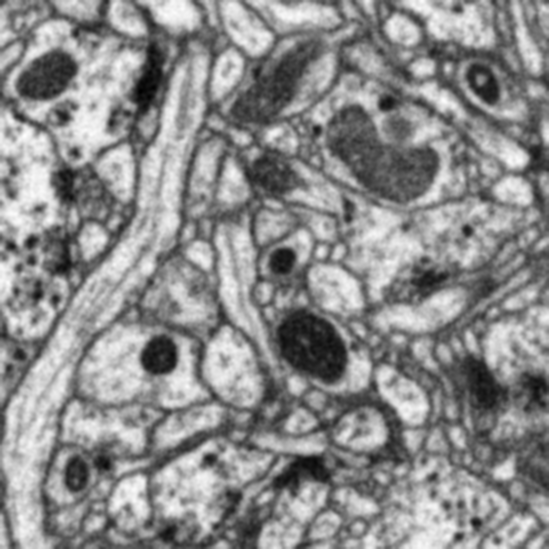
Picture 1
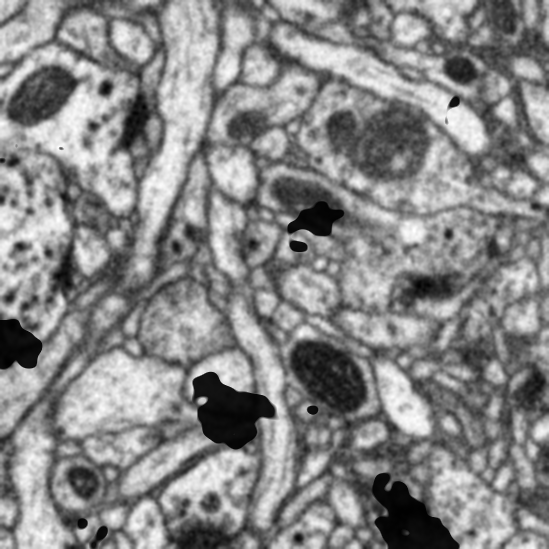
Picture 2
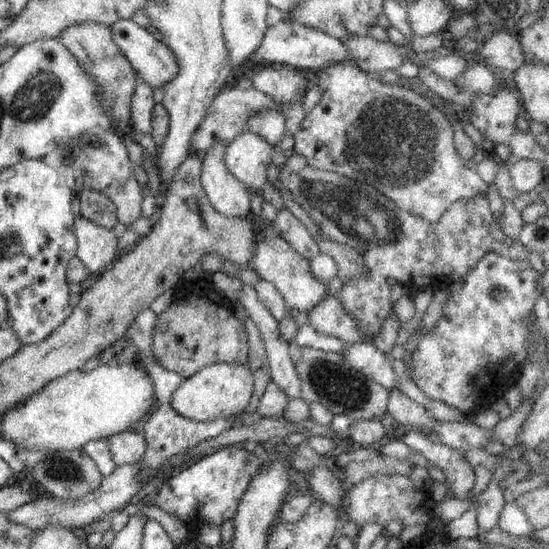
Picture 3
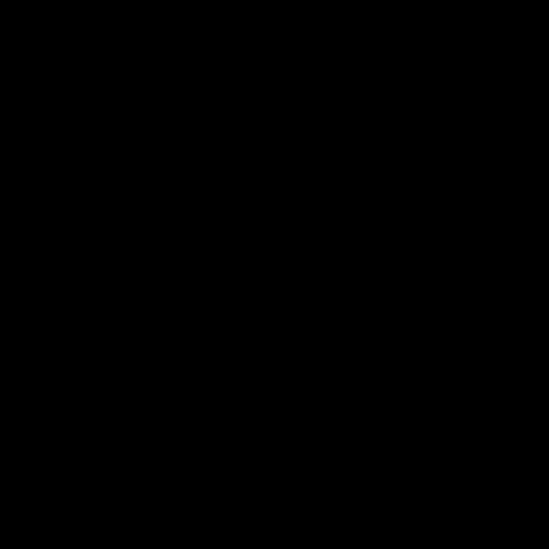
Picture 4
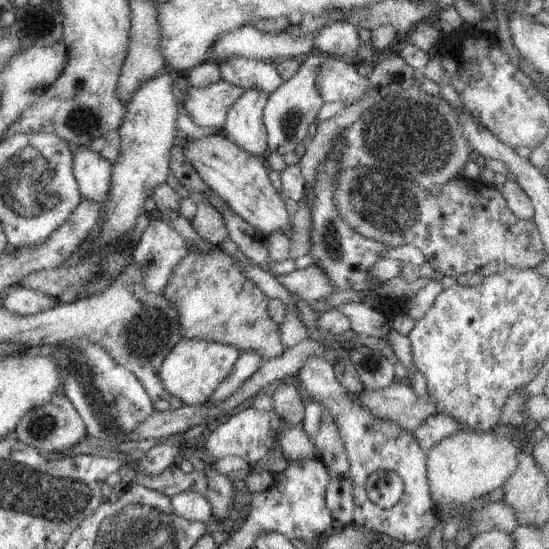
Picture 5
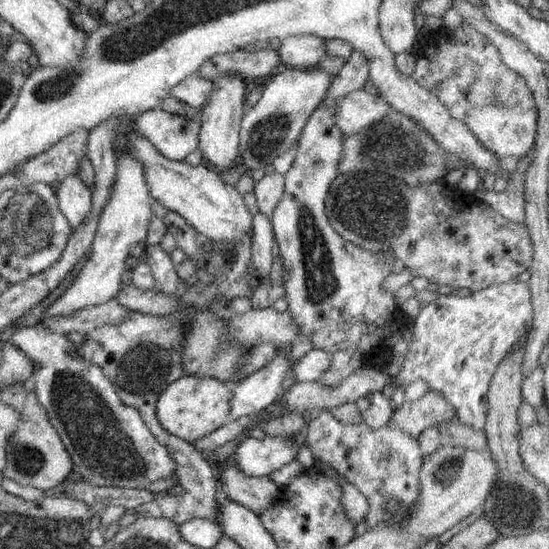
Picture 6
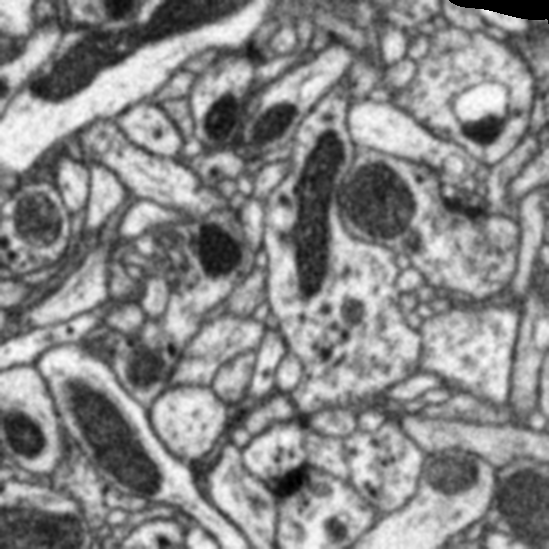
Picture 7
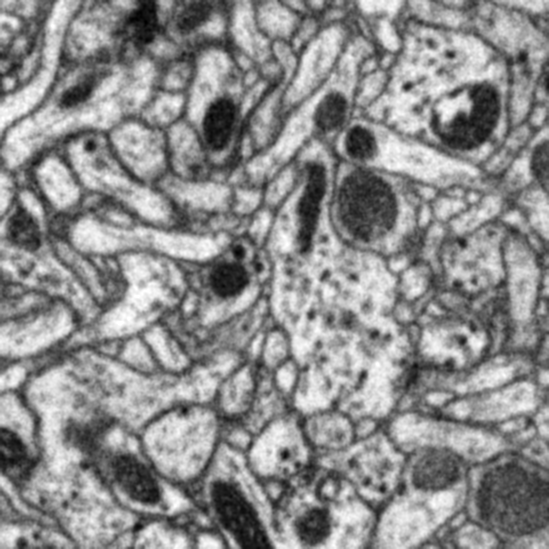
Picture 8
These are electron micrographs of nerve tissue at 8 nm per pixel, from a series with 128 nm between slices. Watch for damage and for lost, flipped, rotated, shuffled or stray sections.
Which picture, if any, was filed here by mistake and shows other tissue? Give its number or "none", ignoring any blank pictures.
none

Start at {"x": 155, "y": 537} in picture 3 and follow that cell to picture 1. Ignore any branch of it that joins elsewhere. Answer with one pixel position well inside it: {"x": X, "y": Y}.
{"x": 128, "y": 508}

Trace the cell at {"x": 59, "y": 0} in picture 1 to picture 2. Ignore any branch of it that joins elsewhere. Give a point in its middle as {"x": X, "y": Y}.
{"x": 83, "y": 29}

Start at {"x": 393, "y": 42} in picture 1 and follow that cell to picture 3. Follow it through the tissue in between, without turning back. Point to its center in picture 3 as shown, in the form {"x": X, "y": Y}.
{"x": 428, "y": 15}

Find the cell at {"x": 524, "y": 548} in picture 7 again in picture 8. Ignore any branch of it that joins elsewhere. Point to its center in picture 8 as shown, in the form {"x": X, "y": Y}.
{"x": 469, "y": 537}

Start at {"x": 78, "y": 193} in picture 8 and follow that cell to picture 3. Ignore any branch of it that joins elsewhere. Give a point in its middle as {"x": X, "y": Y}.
{"x": 95, "y": 247}

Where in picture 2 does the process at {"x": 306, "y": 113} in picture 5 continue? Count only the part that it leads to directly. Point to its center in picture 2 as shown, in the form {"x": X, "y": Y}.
{"x": 232, "y": 171}

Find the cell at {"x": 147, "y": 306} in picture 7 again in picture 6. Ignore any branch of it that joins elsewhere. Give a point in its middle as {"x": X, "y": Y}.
{"x": 164, "y": 274}

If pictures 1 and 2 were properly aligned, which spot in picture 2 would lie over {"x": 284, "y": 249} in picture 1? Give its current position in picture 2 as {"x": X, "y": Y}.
{"x": 284, "y": 262}

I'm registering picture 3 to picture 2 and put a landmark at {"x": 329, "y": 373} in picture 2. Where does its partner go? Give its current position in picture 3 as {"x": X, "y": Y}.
{"x": 329, "y": 374}

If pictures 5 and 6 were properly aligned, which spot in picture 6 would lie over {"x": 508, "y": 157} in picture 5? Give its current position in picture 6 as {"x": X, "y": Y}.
{"x": 502, "y": 169}

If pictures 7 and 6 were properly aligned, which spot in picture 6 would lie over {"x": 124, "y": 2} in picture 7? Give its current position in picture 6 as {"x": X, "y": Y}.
{"x": 130, "y": 4}

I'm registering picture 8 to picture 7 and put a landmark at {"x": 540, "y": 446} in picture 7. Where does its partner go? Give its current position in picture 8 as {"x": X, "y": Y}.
{"x": 521, "y": 442}

